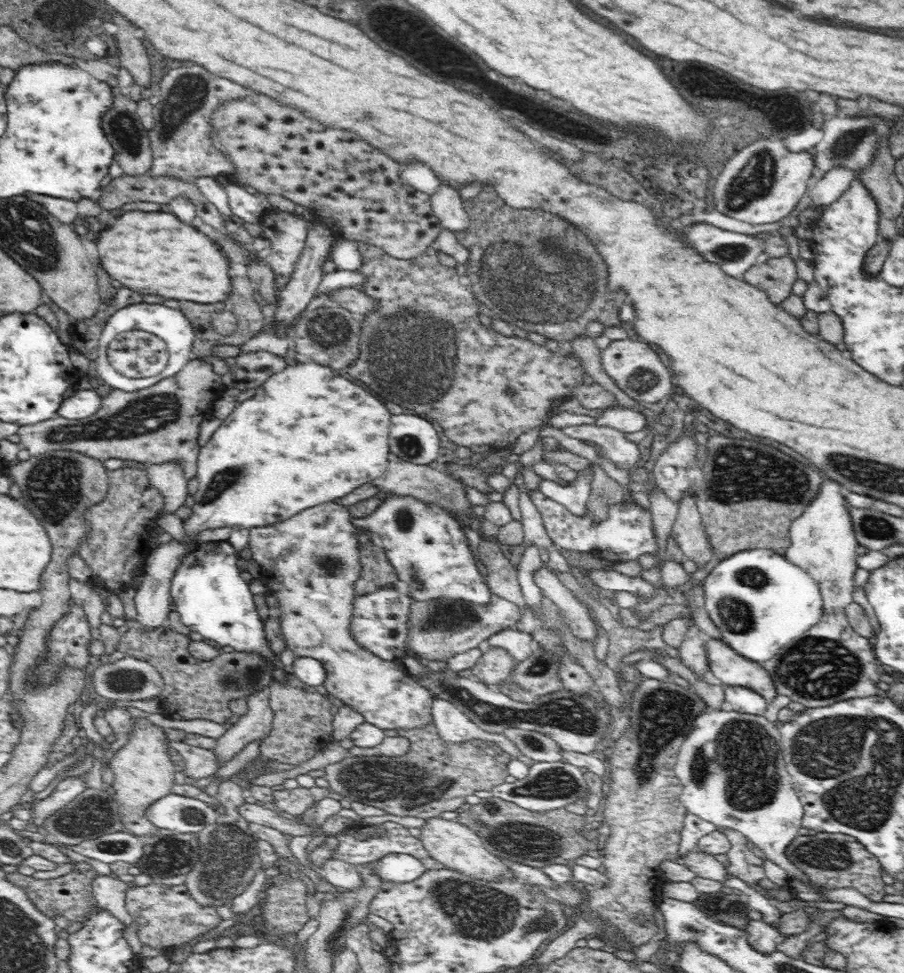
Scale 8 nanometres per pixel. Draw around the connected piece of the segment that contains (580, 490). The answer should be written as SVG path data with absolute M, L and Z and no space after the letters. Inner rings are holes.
M592 466L578 471L578 478L572 483L556 484L548 480L543 480L538 489L544 496L554 500L566 507L574 515L581 517L587 509L587 502L592 490L594 472Z

